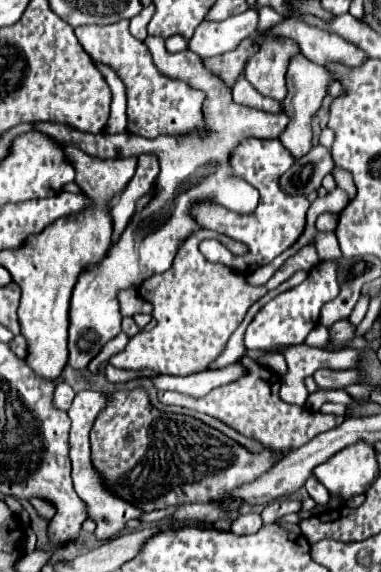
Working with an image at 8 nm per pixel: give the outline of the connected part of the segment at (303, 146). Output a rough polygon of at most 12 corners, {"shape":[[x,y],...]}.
{"shape":[[292,58],[280,142],[298,160],[312,148],[312,118],[338,78]]}

